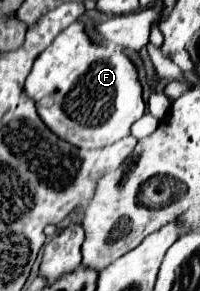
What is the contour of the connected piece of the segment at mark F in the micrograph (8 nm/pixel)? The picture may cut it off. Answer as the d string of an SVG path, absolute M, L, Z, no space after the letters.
M80 20L66 26L34 60L24 90L36 102L44 124L78 148L102 148L130 136L132 124L144 114L136 66L122 50L94 44Z

